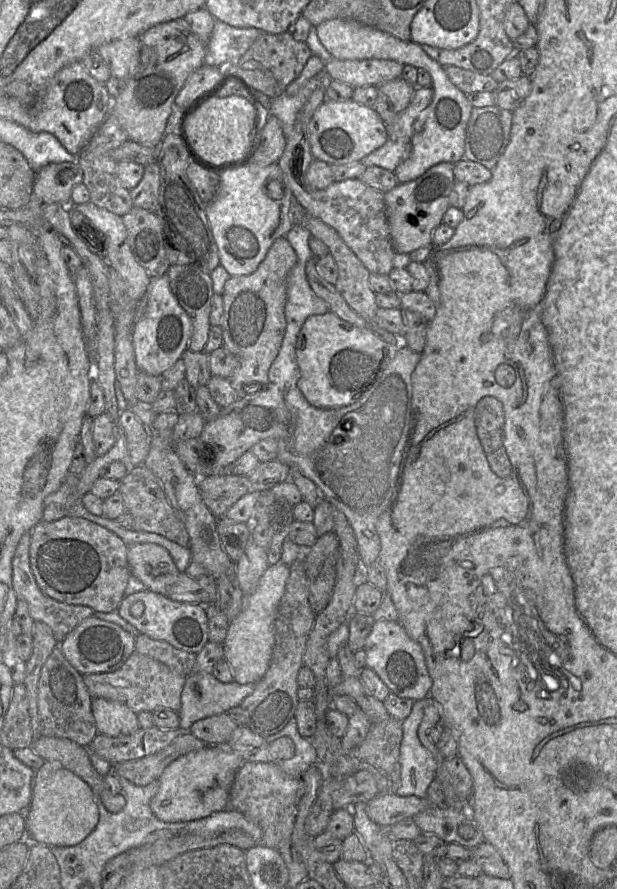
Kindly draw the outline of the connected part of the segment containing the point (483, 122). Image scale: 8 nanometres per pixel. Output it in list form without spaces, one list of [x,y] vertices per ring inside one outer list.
[[[499,106],[473,107],[466,128],[464,159],[492,170],[510,140],[513,112]]]

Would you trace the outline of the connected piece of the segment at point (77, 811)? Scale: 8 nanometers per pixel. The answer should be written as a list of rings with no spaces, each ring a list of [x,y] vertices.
[[[44,761],[43,765],[35,770],[31,790],[31,802],[24,812],[27,842],[42,843],[48,846],[72,846],[84,840],[97,825],[99,811],[92,789],[85,781],[65,769],[59,762]]]

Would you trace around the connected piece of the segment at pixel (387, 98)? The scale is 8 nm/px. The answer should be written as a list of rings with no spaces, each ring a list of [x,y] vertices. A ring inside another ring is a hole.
[[[400,77],[377,87],[375,110],[385,124],[391,123],[409,105],[415,86]]]

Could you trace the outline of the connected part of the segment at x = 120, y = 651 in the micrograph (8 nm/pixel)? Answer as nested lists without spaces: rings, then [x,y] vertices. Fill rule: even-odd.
[[[95,616],[84,619],[64,639],[60,649],[68,662],[82,675],[118,670],[135,651],[135,636],[119,625]]]

